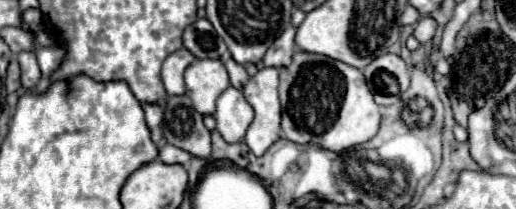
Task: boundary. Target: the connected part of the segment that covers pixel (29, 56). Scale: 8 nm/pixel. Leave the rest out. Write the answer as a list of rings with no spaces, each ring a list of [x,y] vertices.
[[[23,51],[21,55],[17,55],[17,61],[19,61],[19,65],[21,65],[21,85],[23,85],[25,89],[33,91],[35,85],[39,83],[39,79],[41,79],[41,71],[39,71],[35,53]]]

